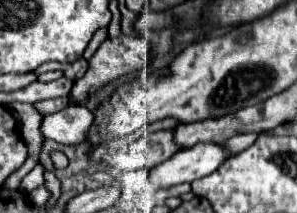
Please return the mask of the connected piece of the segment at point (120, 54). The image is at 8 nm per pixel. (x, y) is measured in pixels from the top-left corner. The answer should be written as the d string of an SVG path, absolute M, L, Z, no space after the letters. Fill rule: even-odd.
M121 34L107 38L89 60L87 74L75 80L71 90L75 102L81 104L89 92L95 92L109 80L115 80L131 70L143 70L149 62L149 48L149 42L139 37Z

